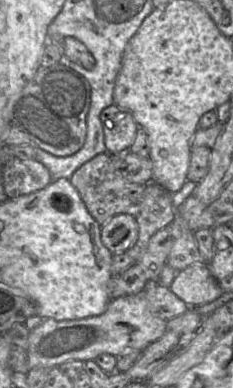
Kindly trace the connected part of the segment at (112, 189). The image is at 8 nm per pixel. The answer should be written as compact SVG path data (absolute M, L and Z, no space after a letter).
M105 152L79 167L70 178L91 216L102 226L118 214L136 217L140 211L145 185L126 180L113 164L113 155Z

